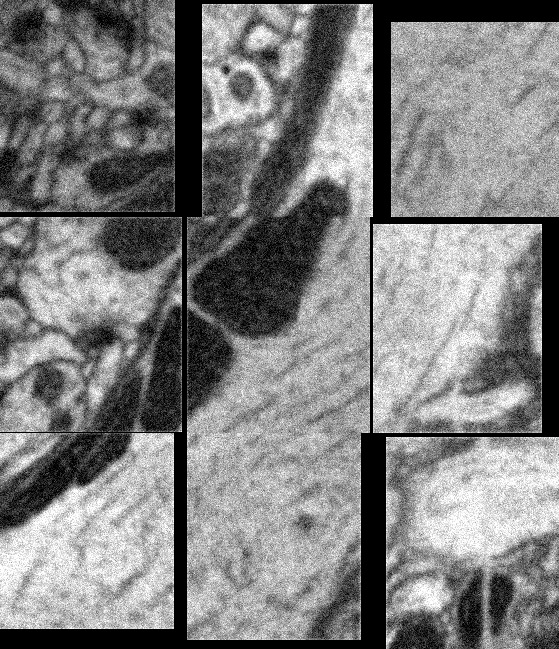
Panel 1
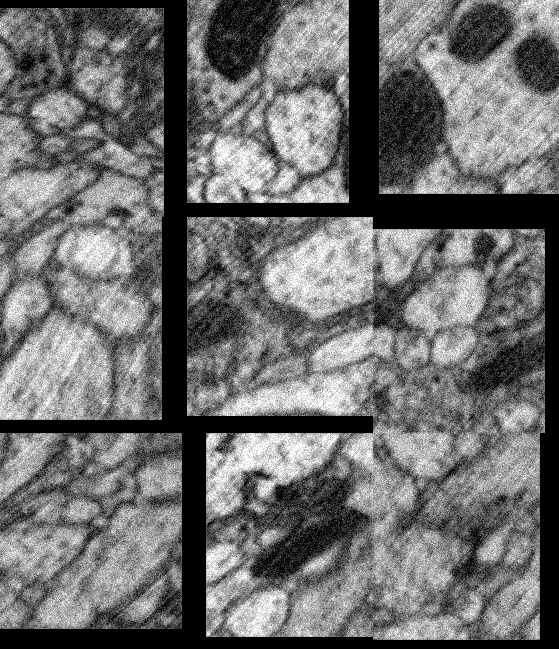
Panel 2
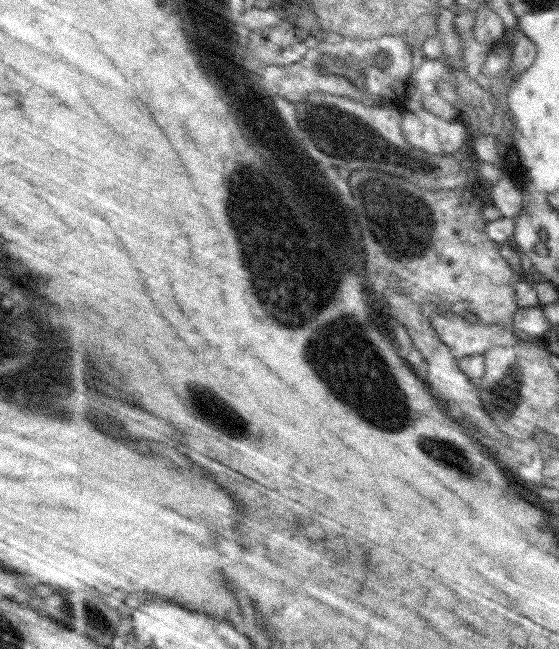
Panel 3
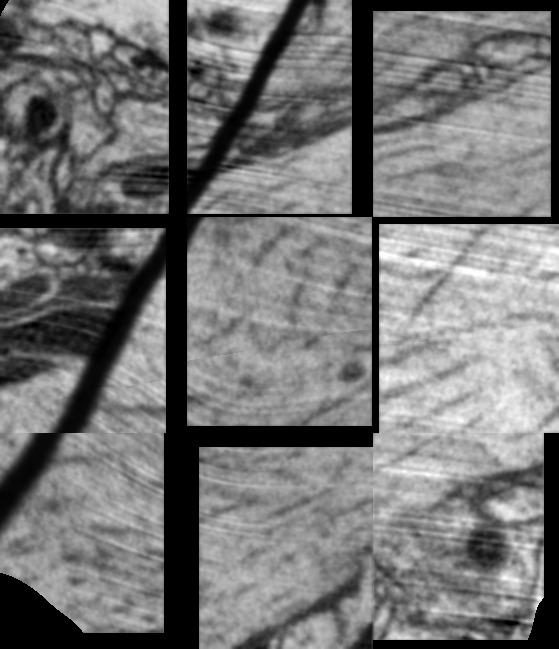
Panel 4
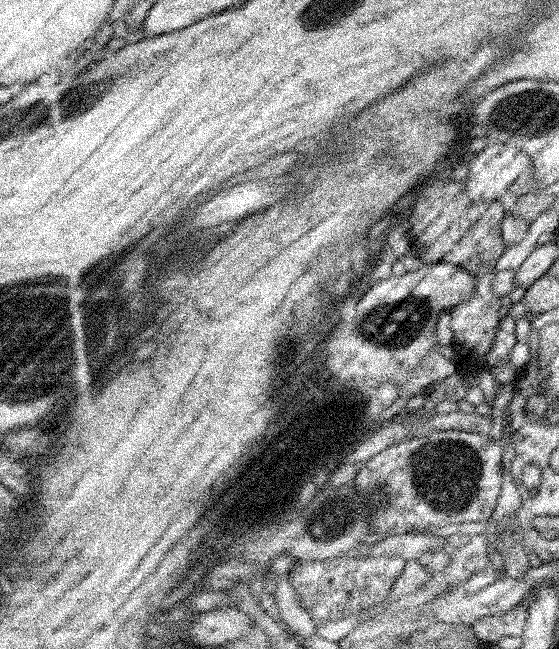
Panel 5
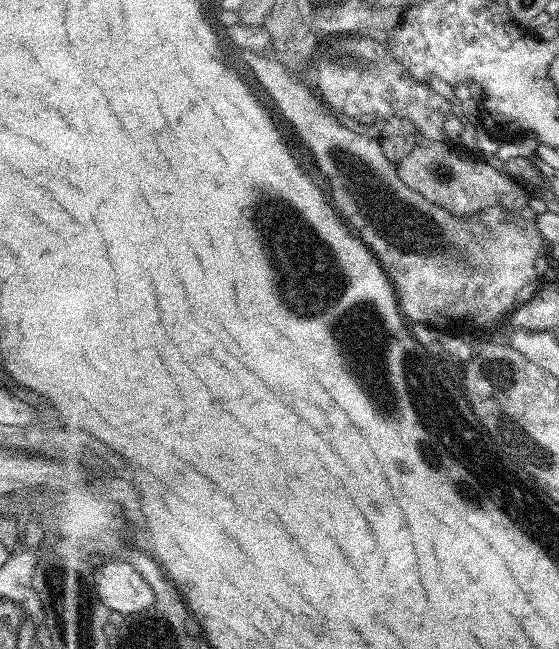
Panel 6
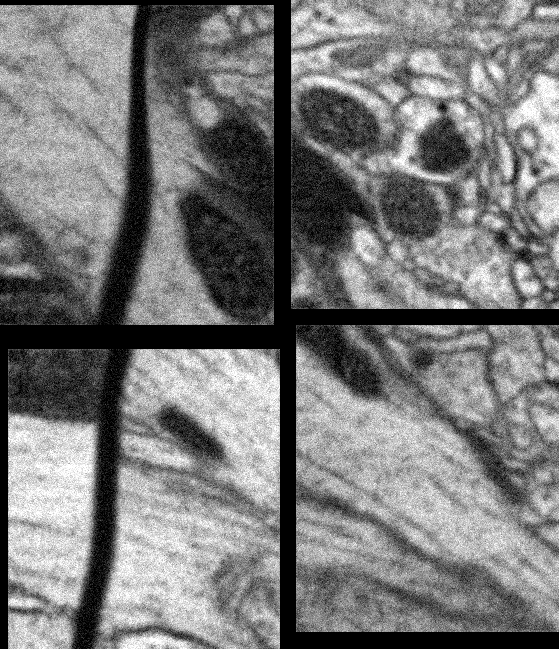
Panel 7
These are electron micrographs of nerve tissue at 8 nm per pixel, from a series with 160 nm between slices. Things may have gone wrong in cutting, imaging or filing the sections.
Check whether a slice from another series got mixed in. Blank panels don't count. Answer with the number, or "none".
2

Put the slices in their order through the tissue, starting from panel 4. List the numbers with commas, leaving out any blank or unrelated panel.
4, 6, 1, 3, 7, 5

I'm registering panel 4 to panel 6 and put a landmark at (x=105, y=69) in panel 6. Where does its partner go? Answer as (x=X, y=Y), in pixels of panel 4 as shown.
(x=544, y=188)

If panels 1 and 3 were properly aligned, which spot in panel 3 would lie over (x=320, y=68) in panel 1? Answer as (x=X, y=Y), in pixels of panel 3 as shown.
(x=225, y=55)

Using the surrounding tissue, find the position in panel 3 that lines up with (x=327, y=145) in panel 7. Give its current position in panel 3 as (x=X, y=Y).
(x=321, y=156)

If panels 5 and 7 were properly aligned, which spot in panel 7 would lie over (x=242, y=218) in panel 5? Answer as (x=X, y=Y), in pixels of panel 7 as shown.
(x=223, y=448)

